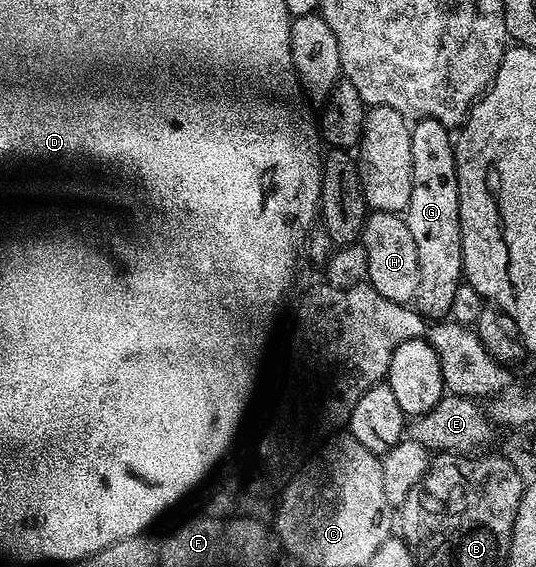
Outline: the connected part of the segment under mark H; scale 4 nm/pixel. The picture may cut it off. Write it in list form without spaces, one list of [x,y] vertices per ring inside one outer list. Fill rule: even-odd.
[[[376,210],[368,213],[363,224],[361,245],[367,253],[366,281],[385,300],[411,304],[419,293],[419,256],[413,232],[407,227],[406,217]]]

